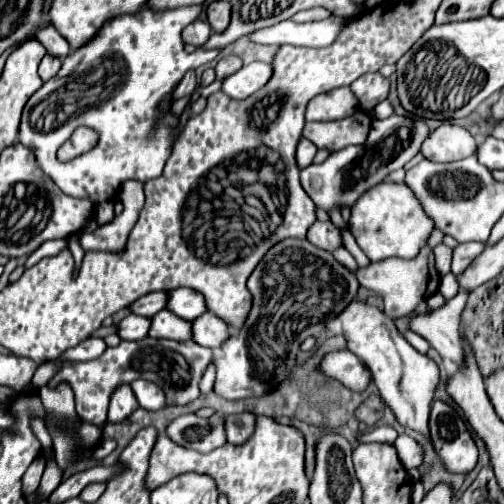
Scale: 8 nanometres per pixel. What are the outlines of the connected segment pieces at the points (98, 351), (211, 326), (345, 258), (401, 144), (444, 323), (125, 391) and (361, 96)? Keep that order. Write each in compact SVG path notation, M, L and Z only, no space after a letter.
M88 337L80 345L72 347L72 351L68 351L68 355L62 355L60 361L90 361L90 359L100 357L104 353L104 349L106 349L104 339Z
M210 311L192 321L192 341L202 347L220 347L220 343L224 343L228 335L228 325L222 319L216 319L216 315L212 315Z
M344 247L334 249L334 251L332 251L332 255L336 255L336 259L338 259L338 261L342 261L344 265L348 265L348 269L350 269L350 271L356 271L356 269L358 269L358 265L356 265L354 257L352 257Z
M392 115L388 119L374 121L368 141L364 145L346 147L342 151L332 153L324 163L302 169L300 171L302 187L310 195L310 199L326 211L344 205L352 207L364 191L382 183L388 173L402 169L420 151L420 143L424 141L424 135L428 135L428 131L430 129L420 119L410 117Z
M460 291L456 297L448 299L442 307L430 309L428 313L412 315L408 329L424 337L442 357L452 359L454 363L464 363L464 347L460 335L460 313L466 305L466 291Z
M120 385L114 389L110 397L110 411L108 411L108 421L110 423L120 423L124 421L134 409L138 409L136 397L132 395L130 385Z
M366 73L350 85L358 99L360 109L372 109L380 101L384 101L388 97L388 87L390 87L388 79L382 77L380 73Z

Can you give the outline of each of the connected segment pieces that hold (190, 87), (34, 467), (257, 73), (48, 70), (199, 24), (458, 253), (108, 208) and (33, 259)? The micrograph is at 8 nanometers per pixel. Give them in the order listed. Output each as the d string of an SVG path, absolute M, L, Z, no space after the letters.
M190 69L190 71L182 77L180 85L176 87L176 91L174 91L174 99L180 99L180 97L184 97L184 95L190 95L194 89L196 89L196 71Z
M38 457L26 471L26 477L24 477L24 495L28 497L30 493L34 493L40 485L40 479L42 479L42 473L44 473L44 457Z
M248 63L240 71L222 79L222 91L232 99L246 99L252 91L260 89L264 81L270 79L270 65L268 63Z
M44 55L42 63L40 63L40 69L38 69L38 73L40 73L42 81L52 79L52 77L60 71L60 65L62 65L62 61L60 61L60 59L56 59L56 57L52 57L52 55Z
M194 21L194 23L190 23L184 31L182 31L182 39L184 39L184 43L190 43L190 45L194 45L194 47L202 47L206 41L208 41L208 37L212 35L212 29L210 29L210 25L206 23L206 21Z
M462 243L462 245L454 247L452 273L460 275L460 271L464 271L482 251L484 251L484 243Z
M106 201L106 203L96 205L96 207L94 207L94 215L96 215L98 225L112 221L112 217L114 217L114 203L112 203L112 201Z
M60 239L60 241L48 241L48 243L42 243L28 259L26 259L26 263L24 263L24 267L26 269L30 269L30 267L34 267L42 257L50 257L50 255L56 255L60 249L64 249L66 247L66 241L64 239Z

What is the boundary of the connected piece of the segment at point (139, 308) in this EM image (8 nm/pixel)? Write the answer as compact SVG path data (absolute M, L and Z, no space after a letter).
M148 293L140 299L136 299L136 303L132 303L128 309L136 315L142 315L142 317L152 317L156 315L158 311L164 309L164 299L166 299L166 293Z

